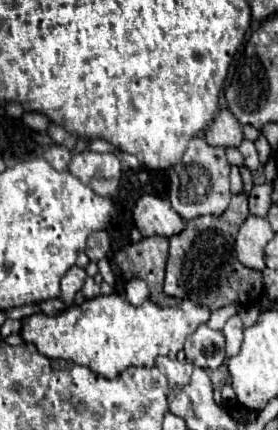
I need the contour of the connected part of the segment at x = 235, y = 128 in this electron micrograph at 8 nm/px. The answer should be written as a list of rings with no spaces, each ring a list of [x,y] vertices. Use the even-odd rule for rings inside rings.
[[[223,108],[219,116],[211,122],[211,126],[207,126],[205,130],[205,142],[209,142],[209,146],[231,148],[231,146],[239,146],[241,140],[243,140],[241,124],[227,108]]]

